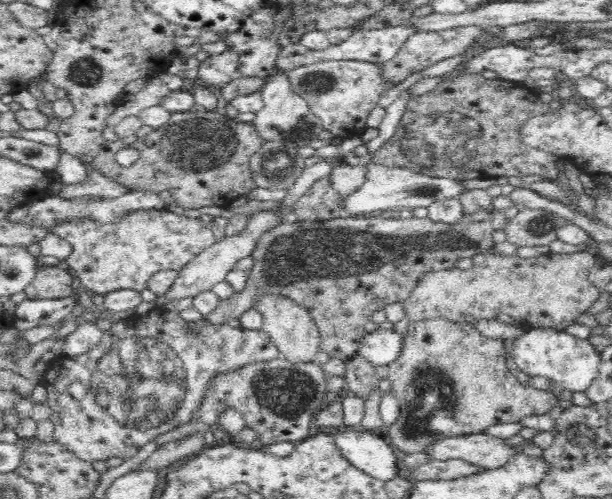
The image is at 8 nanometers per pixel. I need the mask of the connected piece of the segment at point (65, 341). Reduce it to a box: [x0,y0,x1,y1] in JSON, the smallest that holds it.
[50,321,102,356]

